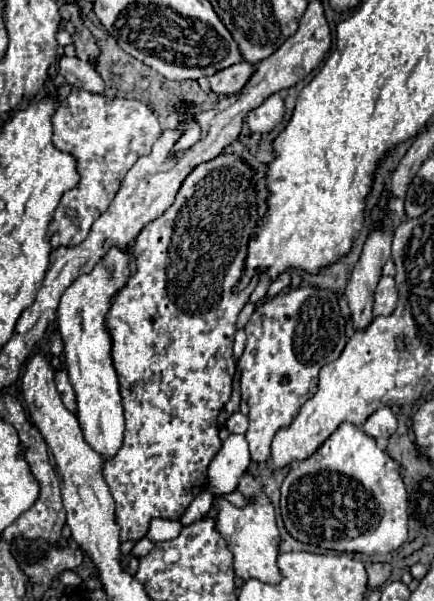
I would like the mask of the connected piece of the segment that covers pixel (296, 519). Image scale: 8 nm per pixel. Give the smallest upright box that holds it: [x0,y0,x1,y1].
[281,423,407,555]

